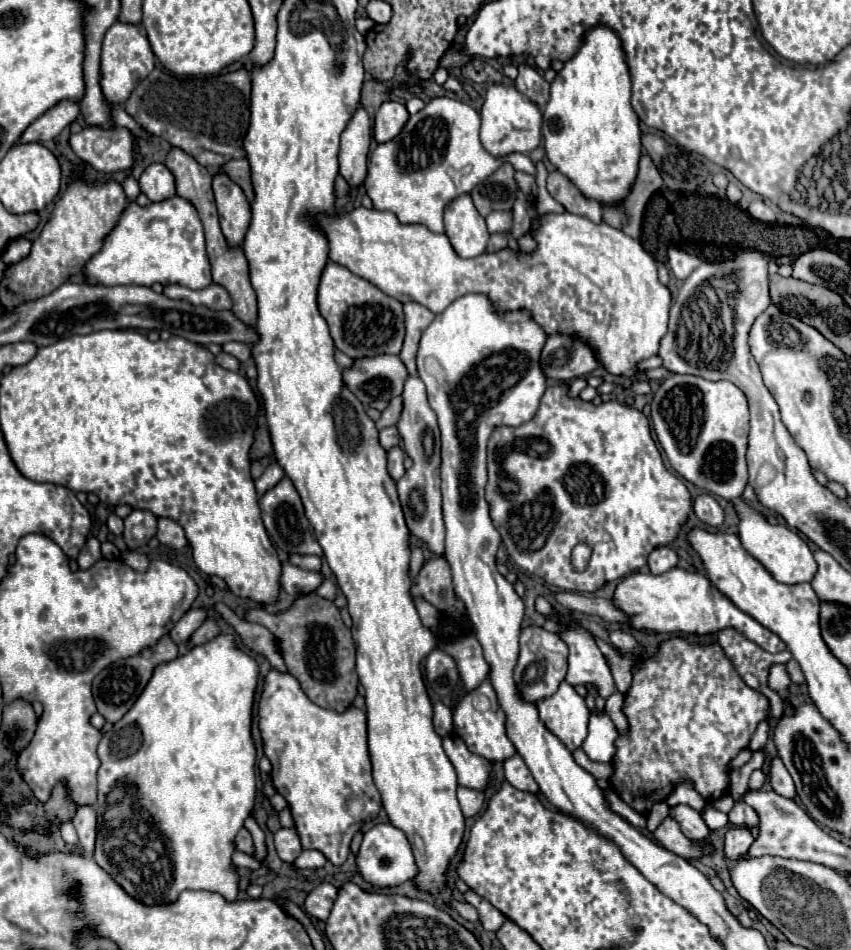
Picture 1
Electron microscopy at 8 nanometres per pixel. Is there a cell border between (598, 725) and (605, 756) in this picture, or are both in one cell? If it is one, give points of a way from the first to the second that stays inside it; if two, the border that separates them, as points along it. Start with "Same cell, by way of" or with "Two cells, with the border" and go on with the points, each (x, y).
Same cell, by way of (599, 741)

